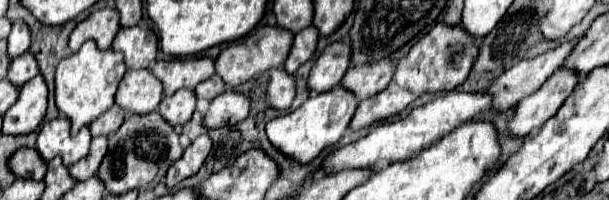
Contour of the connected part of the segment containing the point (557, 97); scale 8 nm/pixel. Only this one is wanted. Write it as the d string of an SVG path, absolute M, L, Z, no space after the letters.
M558 69L556 73L552 73L534 95L518 103L512 121L508 123L508 135L514 139L522 139L540 129L552 115L556 115L576 83L578 79L576 75L572 75L572 71Z

